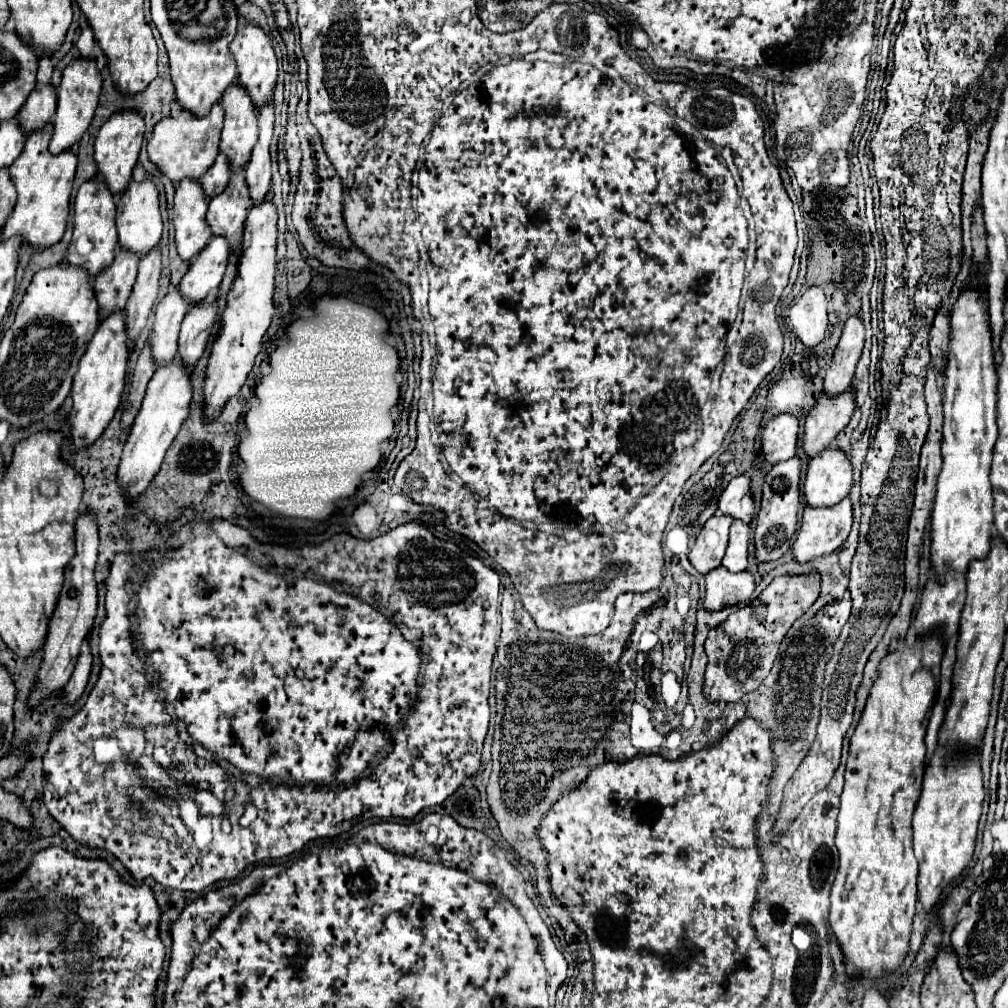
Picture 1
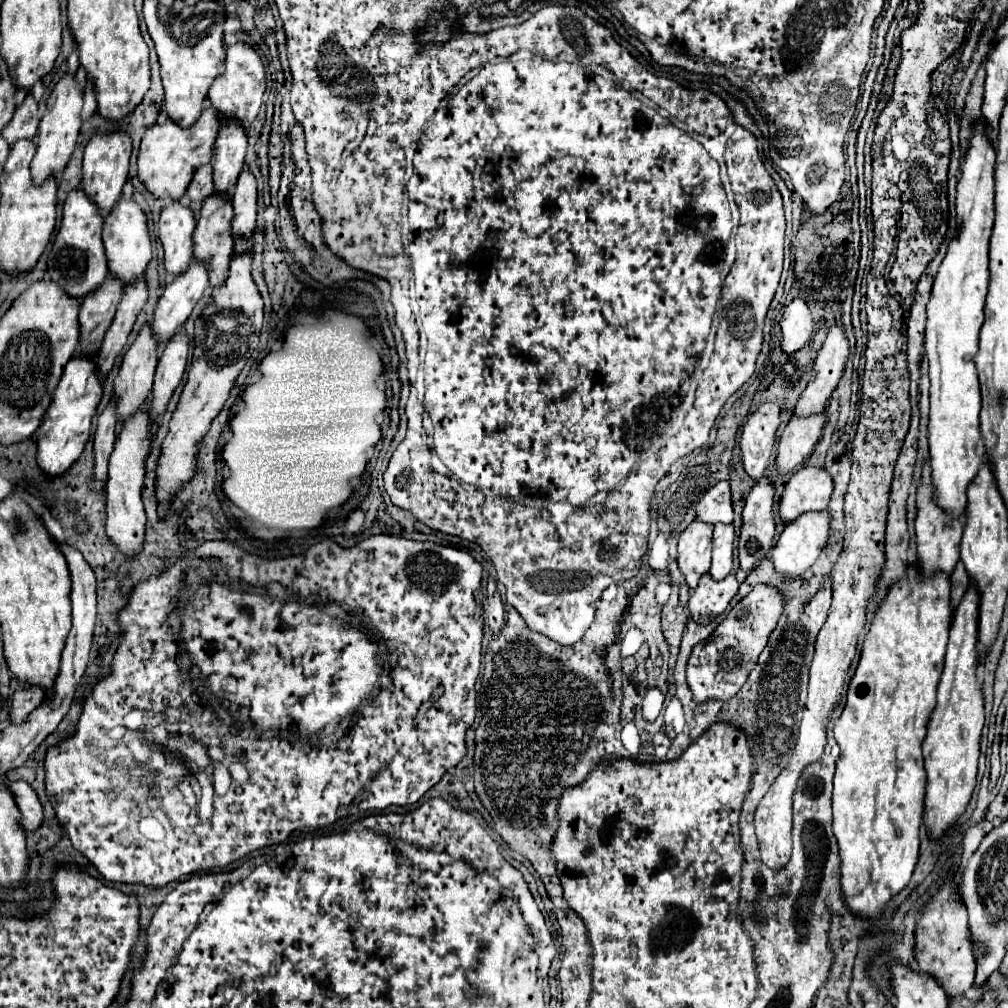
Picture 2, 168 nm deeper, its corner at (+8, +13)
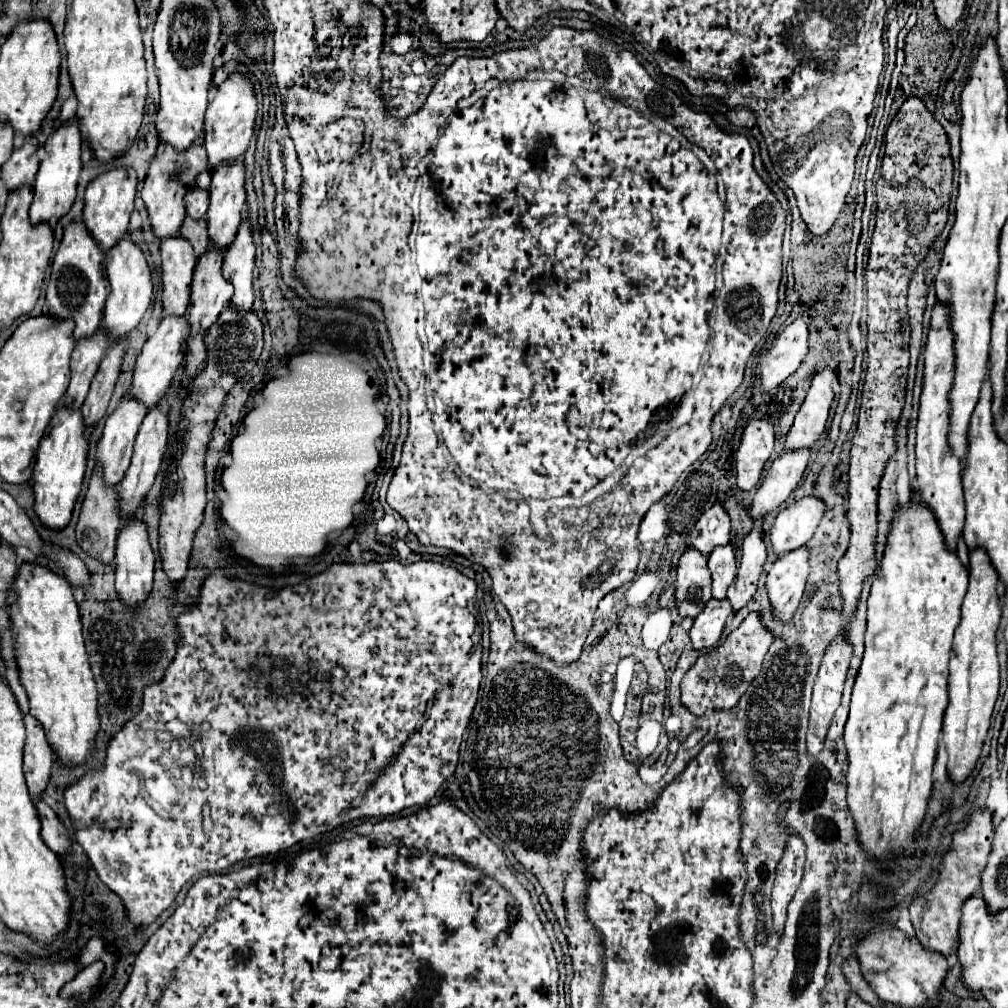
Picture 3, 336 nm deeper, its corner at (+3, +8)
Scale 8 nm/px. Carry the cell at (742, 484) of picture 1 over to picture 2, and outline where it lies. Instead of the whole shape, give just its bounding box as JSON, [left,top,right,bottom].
[696,481,732,525]

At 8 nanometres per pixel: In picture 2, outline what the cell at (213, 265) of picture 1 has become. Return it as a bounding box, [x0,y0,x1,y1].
[150,261,208,345]

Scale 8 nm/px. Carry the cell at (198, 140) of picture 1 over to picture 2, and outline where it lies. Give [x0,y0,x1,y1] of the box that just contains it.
[138,107,218,201]

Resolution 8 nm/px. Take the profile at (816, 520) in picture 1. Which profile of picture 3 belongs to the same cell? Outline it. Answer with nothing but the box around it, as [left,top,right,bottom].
[767,546,811,620]

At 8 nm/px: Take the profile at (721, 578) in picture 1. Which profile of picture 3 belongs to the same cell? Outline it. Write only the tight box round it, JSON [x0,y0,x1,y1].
[689,598,733,650]

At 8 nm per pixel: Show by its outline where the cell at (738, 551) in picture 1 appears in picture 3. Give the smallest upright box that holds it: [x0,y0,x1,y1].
[709,546,737,598]

